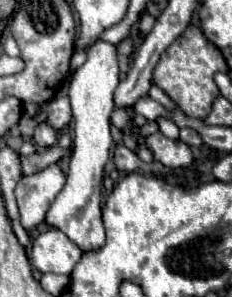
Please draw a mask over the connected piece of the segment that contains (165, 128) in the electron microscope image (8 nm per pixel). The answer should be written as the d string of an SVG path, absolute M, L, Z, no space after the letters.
M159 119L159 131L169 139L179 139L179 127L169 119Z

